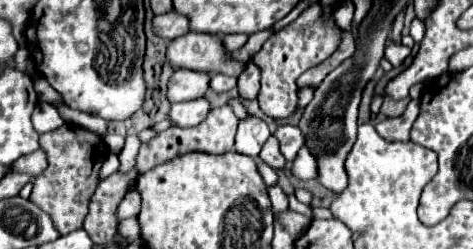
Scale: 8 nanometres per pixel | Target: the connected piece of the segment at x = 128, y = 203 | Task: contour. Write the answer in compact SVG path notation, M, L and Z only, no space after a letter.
M136 189L129 191L116 210L118 219L136 217L141 207L141 197Z

